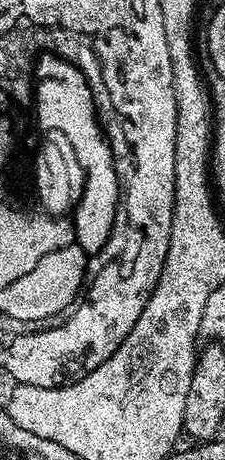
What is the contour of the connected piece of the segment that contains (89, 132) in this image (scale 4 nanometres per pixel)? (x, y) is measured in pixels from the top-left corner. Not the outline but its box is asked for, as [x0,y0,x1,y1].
[33,55,119,257]

